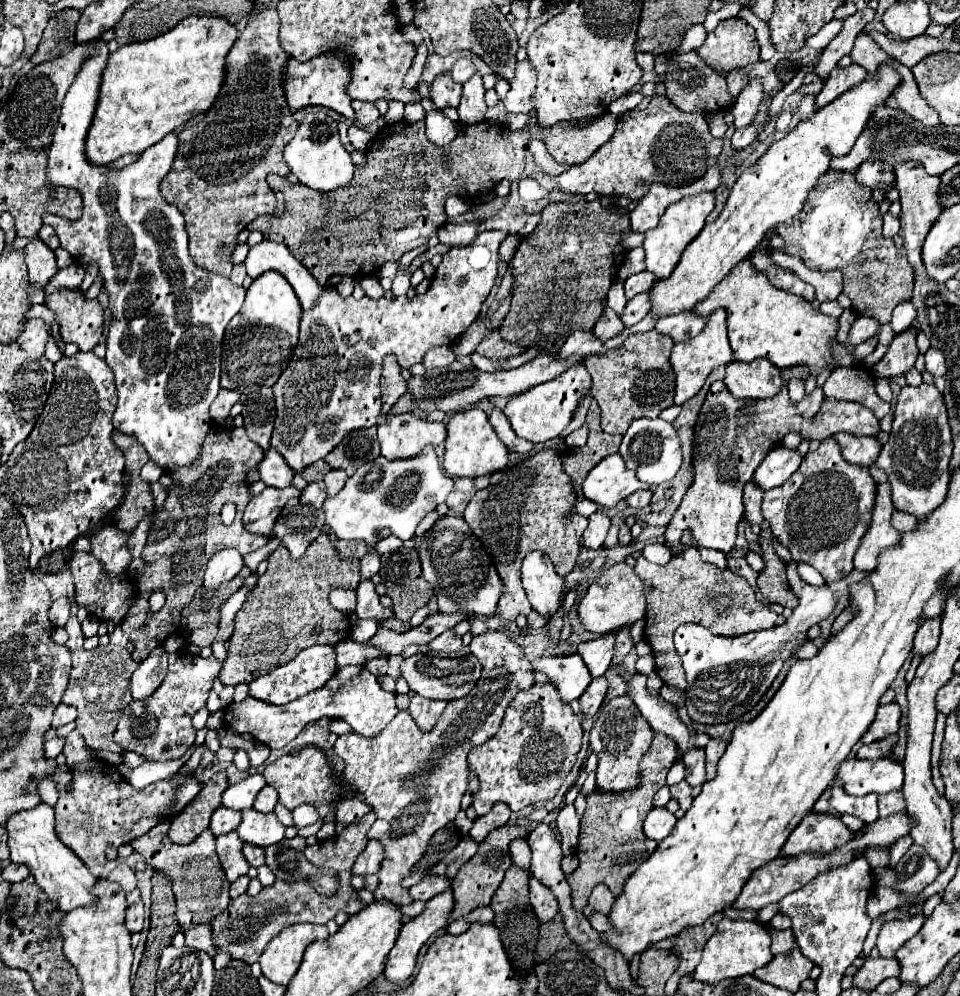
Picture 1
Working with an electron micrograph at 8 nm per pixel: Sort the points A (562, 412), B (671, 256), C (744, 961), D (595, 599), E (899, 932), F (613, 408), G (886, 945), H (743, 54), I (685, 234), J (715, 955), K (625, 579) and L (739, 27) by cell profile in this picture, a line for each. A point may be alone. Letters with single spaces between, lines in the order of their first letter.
A
B I
C J
D K
E G
F
H L

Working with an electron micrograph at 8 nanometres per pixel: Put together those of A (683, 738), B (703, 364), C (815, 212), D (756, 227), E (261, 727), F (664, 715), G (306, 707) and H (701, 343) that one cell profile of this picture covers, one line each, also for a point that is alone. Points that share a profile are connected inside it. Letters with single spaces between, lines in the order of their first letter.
A F
B H
C
D
E G

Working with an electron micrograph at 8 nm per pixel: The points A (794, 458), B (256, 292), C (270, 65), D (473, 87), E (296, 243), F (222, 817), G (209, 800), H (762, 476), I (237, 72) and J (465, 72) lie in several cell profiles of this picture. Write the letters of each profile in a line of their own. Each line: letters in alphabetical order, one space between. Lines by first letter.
A H
B
C I
D
E
F
G
J

